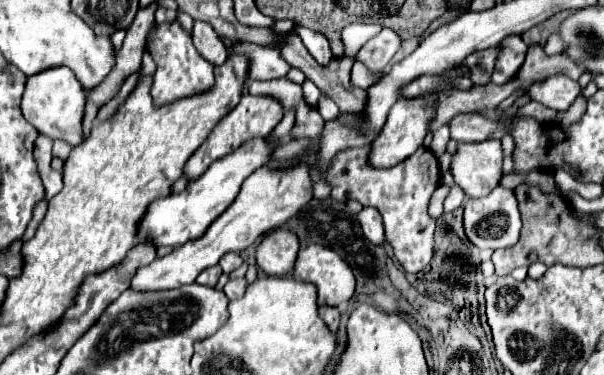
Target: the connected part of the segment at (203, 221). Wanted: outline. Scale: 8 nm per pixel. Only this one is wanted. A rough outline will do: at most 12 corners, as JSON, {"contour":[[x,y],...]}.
{"contour":[[262,138],[220,158],[184,192],[154,200],[138,242],[204,236],[270,160]]}

